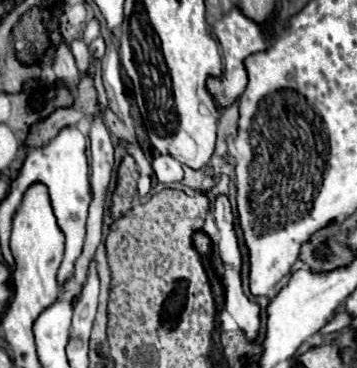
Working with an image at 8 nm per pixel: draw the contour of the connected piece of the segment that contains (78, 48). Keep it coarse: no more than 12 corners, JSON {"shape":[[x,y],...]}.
{"shape":[[83,36],[71,40],[79,70],[89,68],[89,46]]}

